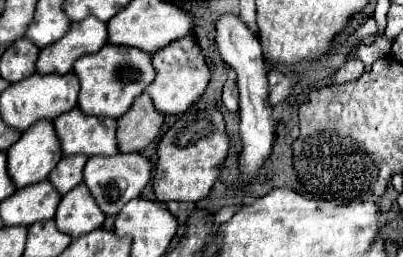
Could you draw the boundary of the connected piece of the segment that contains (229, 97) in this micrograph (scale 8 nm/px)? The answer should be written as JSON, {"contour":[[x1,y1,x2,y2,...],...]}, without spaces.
{"contour":[[227,69,227,83,223,87,223,105,229,111,237,111,239,109,239,93,237,93,237,83,235,83,235,73,233,69]]}

